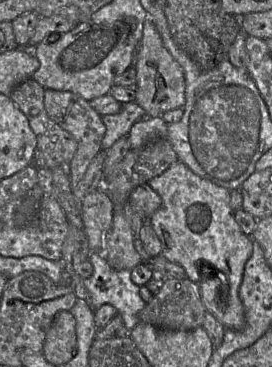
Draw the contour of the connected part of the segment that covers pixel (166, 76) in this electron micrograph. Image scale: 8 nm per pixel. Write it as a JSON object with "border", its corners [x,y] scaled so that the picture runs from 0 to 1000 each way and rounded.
{"border":[[[548,49],[529,63],[526,98],[500,144],[496,193],[496,275],[544,316],[596,319],[621,300],[676,292],[684,272],[673,185],[607,131],[588,90]]]}

